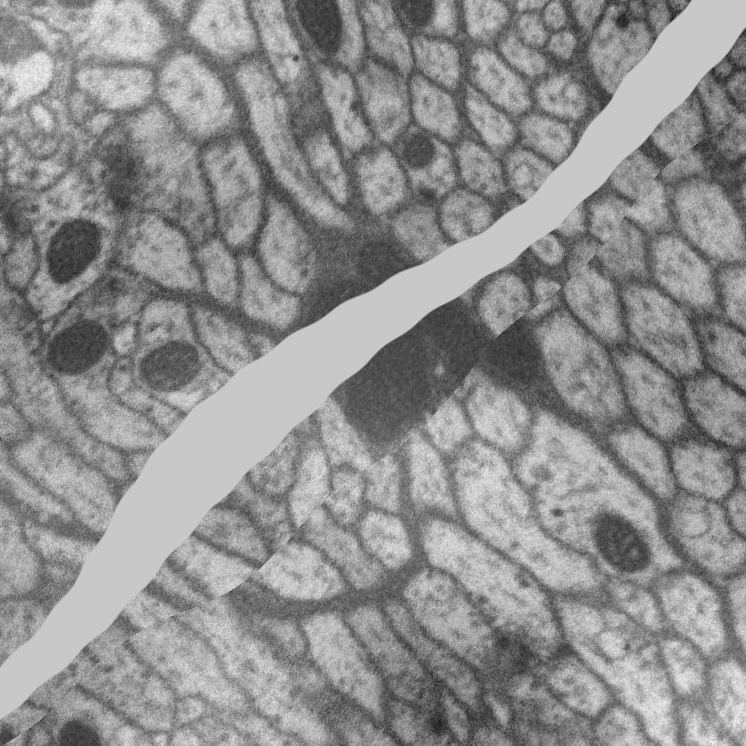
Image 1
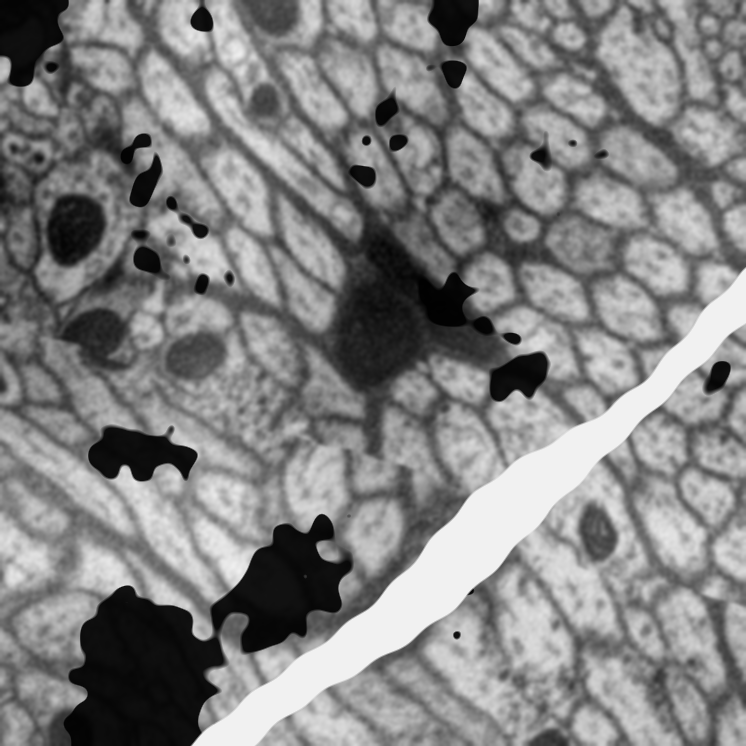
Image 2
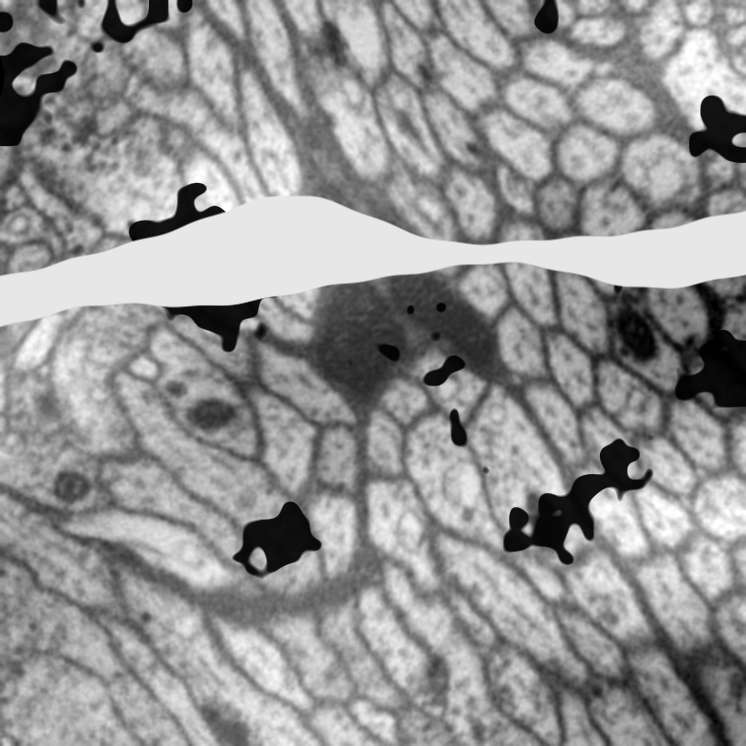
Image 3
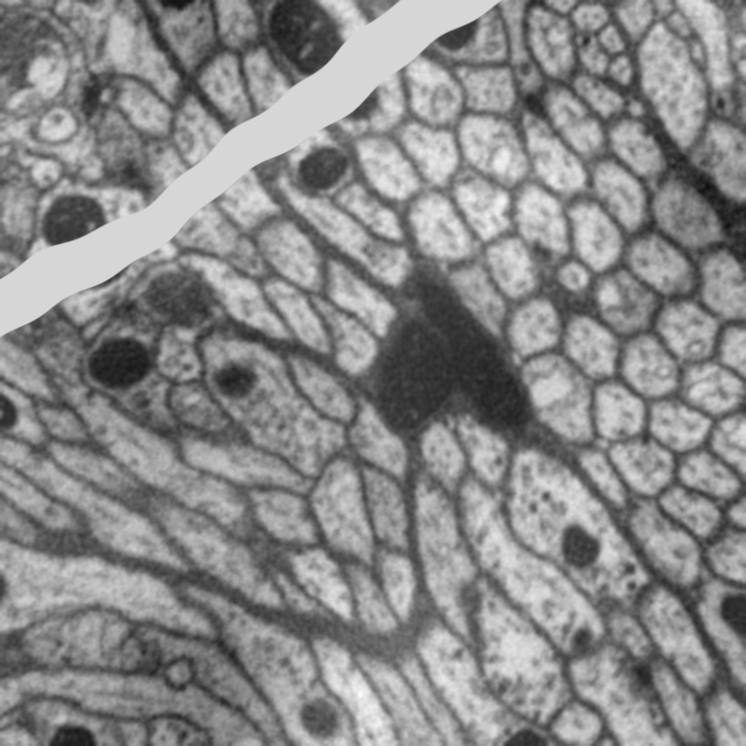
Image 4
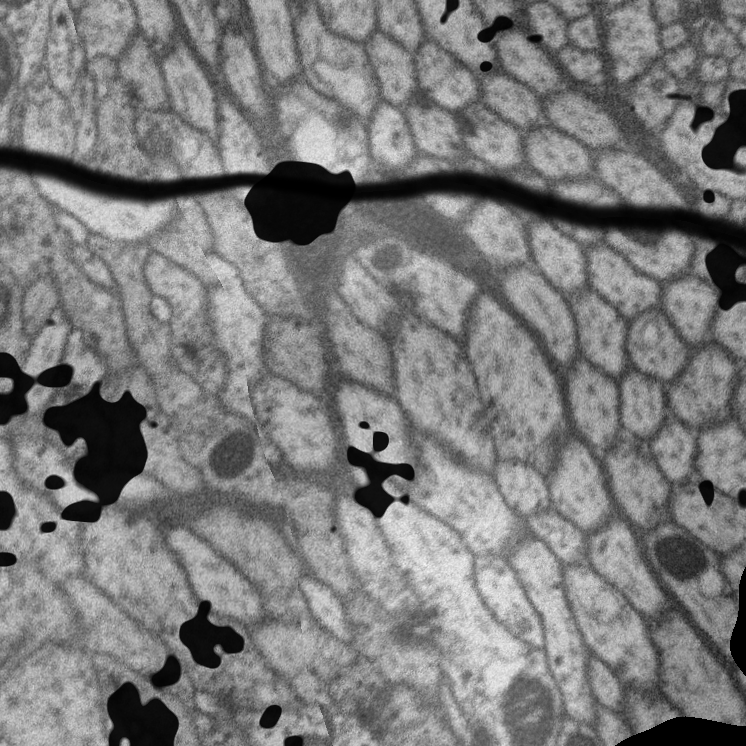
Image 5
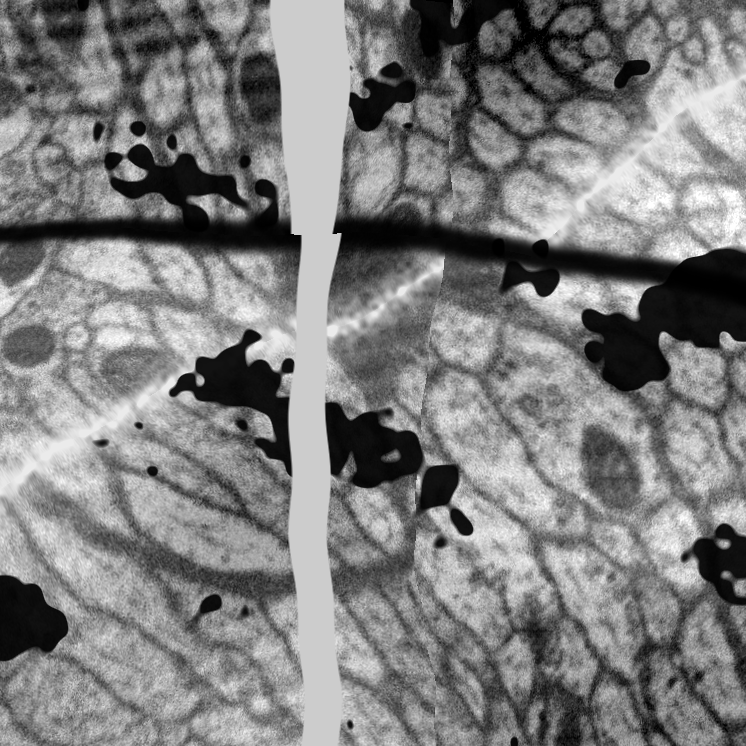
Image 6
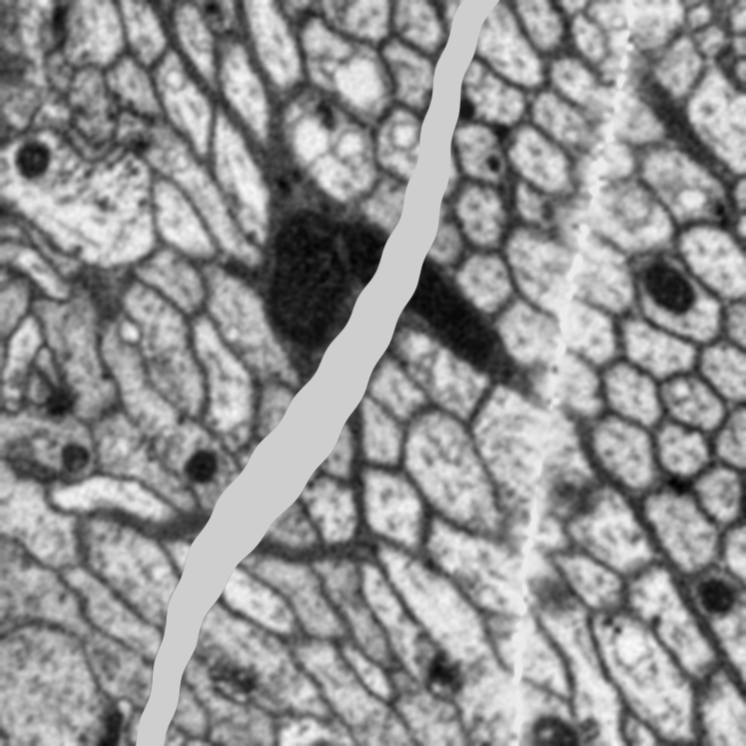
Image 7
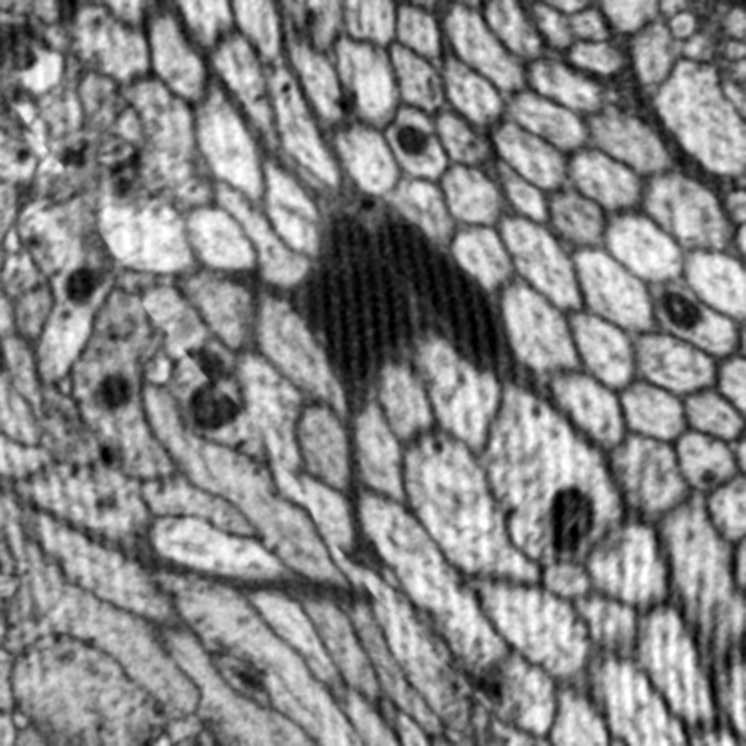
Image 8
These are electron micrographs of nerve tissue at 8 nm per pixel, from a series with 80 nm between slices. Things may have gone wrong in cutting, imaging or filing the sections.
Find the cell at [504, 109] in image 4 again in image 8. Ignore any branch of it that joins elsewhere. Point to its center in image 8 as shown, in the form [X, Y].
[418, 29]

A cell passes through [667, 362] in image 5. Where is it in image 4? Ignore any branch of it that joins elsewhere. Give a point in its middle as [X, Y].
[699, 471]

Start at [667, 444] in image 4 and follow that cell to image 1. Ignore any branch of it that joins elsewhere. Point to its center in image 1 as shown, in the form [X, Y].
[716, 408]

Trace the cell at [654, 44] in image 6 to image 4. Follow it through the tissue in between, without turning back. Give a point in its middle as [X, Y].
[634, 13]

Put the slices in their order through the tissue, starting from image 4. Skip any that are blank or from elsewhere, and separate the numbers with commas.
4, 2, 1, 6, 8, 3, 7, 5

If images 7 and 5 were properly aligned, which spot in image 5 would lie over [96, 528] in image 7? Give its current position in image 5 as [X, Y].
[112, 535]

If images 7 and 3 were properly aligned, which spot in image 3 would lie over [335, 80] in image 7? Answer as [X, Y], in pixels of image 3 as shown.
[337, 15]

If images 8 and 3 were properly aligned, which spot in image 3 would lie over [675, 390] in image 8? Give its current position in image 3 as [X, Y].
[637, 440]

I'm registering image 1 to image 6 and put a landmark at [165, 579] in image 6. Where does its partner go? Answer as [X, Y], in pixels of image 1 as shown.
[174, 603]

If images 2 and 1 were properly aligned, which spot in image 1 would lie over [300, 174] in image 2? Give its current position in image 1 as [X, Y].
[313, 200]

